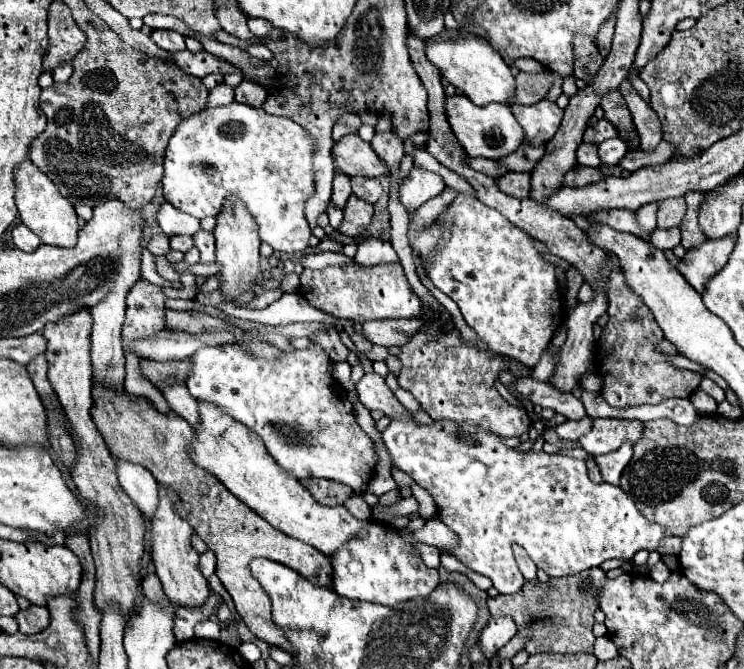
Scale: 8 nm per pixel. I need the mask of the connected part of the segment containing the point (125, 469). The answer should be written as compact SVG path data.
M116 459L116 463L118 463L118 479L120 479L122 489L138 505L138 509L148 519L152 519L154 511L158 507L158 483L156 483L156 479L142 465L134 465L134 463L120 461L120 459Z

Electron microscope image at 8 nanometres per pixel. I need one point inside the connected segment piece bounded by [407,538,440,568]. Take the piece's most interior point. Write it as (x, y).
(430, 555)

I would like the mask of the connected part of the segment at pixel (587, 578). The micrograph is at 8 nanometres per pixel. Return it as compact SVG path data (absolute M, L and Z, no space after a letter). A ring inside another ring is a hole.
M600 567L582 571L578 575L550 579L548 583L524 581L524 587L514 595L488 597L490 615L512 617L520 637L526 637L524 651L536 653L592 653L594 647L594 611L598 609L598 591L606 581L606 573Z

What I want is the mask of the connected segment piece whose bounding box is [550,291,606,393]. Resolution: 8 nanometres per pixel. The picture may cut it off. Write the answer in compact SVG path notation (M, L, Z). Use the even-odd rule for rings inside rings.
M596 291L592 303L578 303L578 305L570 311L570 315L566 317L568 339L566 339L566 343L564 343L564 347L562 347L562 351L560 351L560 355L558 355L558 363L556 363L554 373L552 373L552 377L550 377L550 383L552 383L558 391L570 393L570 391L578 385L580 377L590 369L590 365L592 365L592 351L590 351L590 347L592 347L592 343L594 343L592 325L596 323L596 319L598 319L602 313L606 313L606 295L602 295L602 291Z

